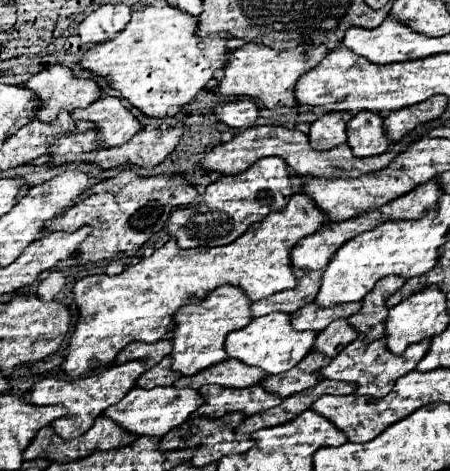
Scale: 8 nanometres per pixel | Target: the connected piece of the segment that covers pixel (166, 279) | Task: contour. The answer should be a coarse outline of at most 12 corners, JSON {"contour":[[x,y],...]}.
{"contour":[[293,194],[227,246],[81,278],[61,370],[163,340],[221,284],[297,286],[291,248],[327,216]]}

